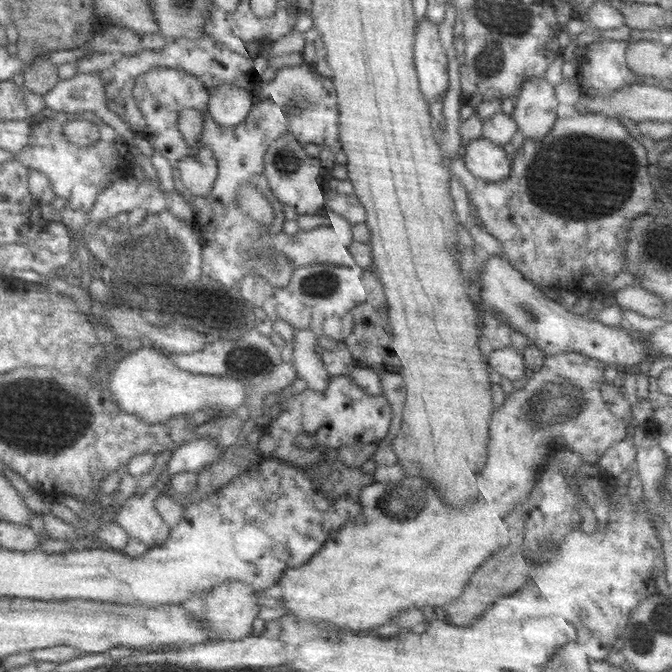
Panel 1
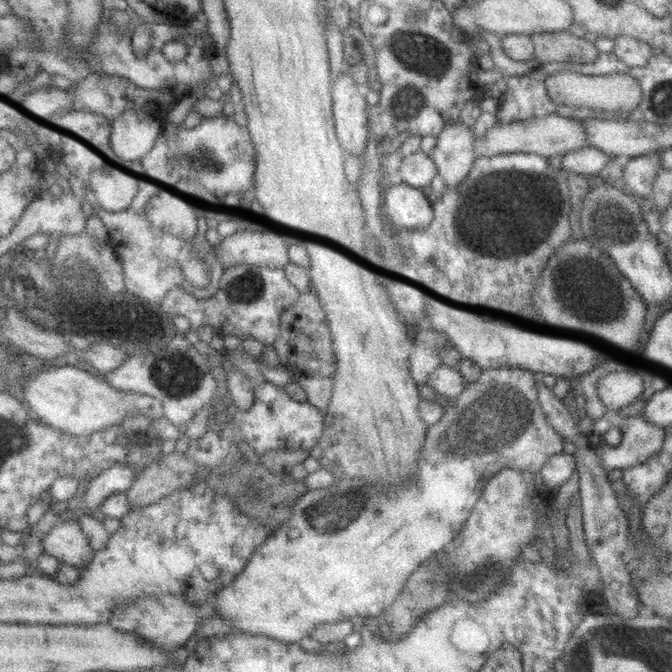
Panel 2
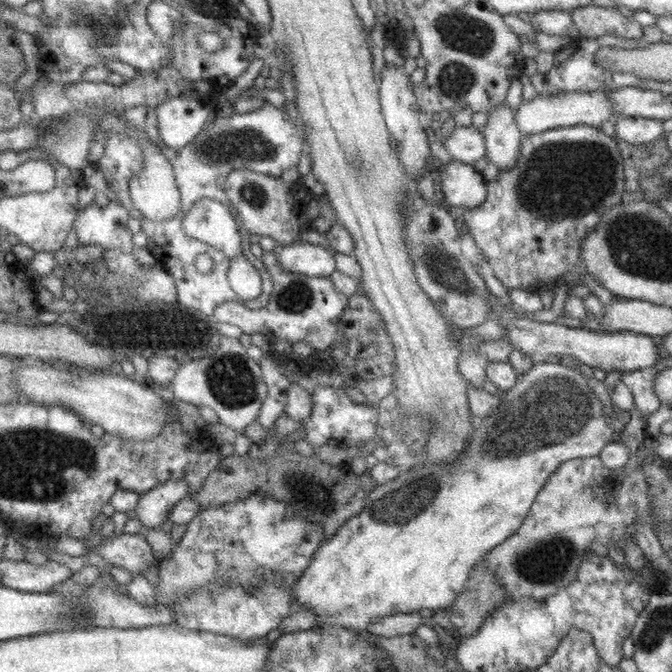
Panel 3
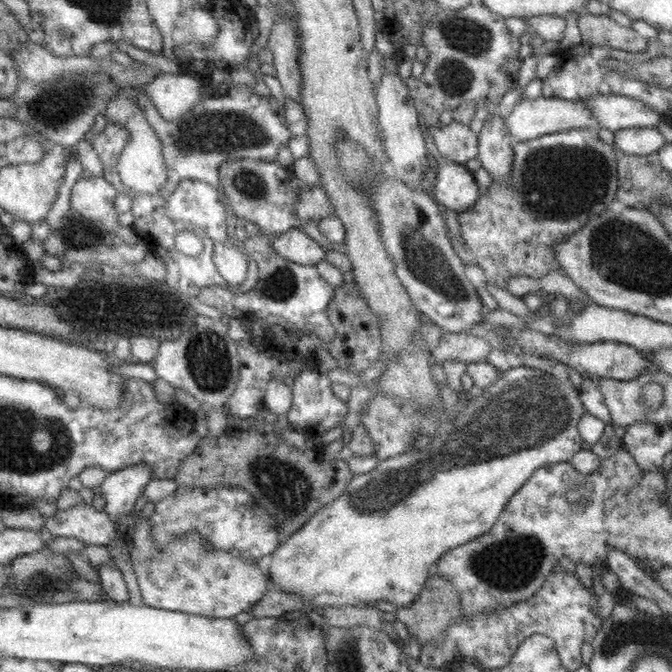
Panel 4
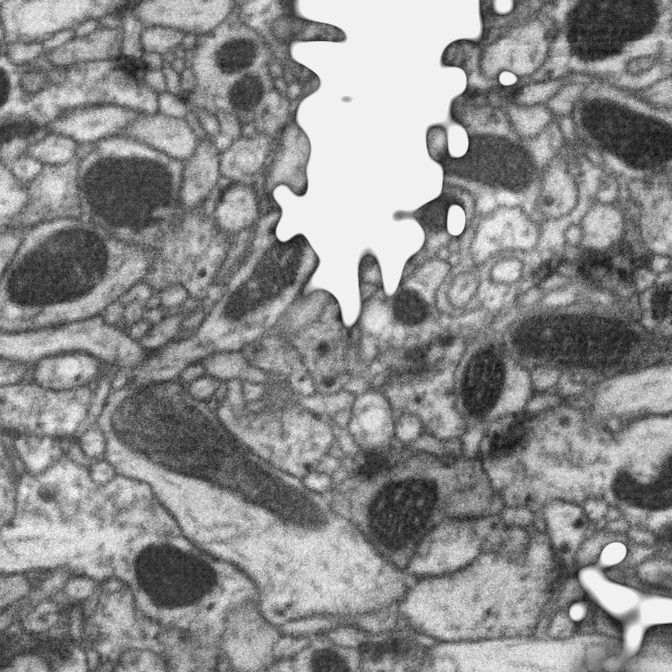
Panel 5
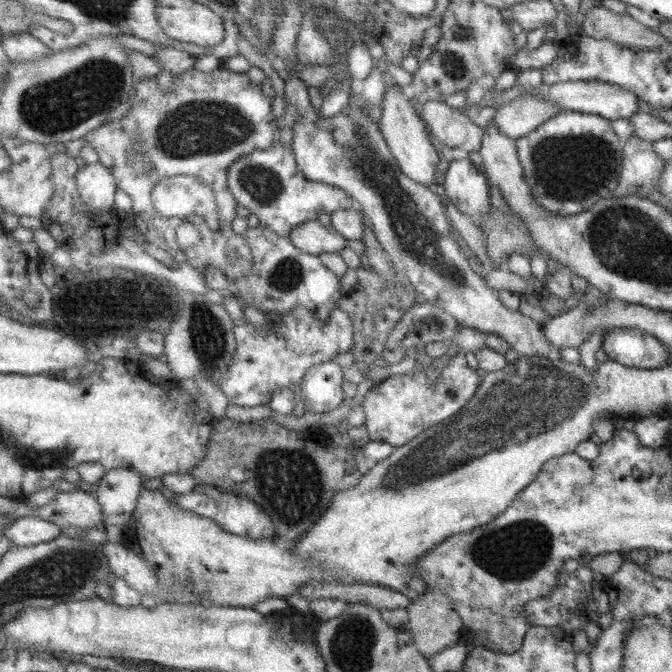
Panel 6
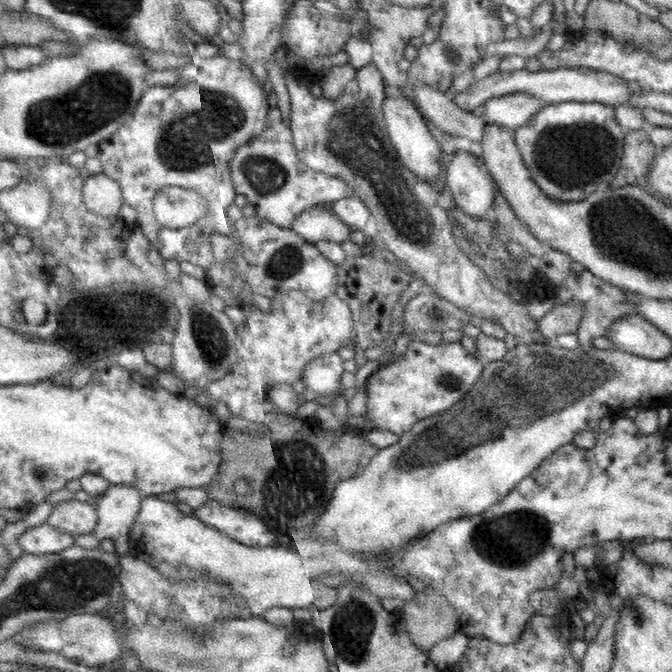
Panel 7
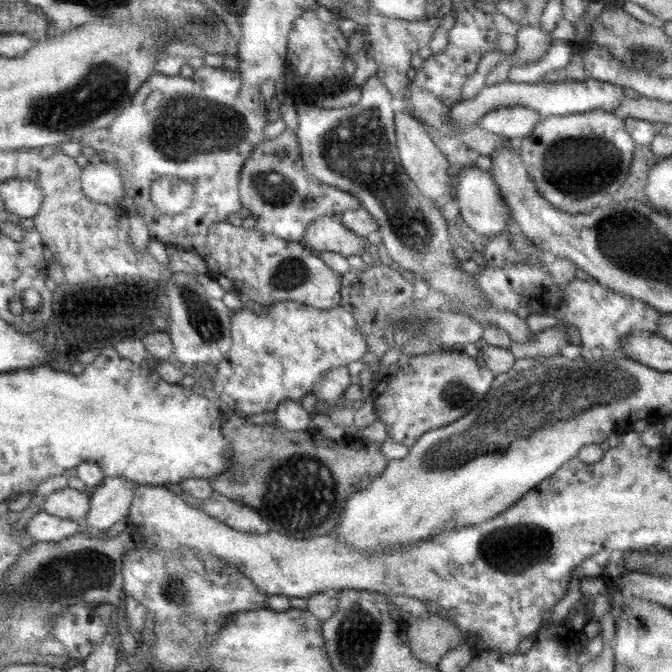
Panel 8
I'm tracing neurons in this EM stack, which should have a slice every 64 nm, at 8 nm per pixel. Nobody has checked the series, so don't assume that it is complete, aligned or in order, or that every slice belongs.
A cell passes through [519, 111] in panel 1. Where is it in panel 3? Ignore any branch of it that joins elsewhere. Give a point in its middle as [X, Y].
[502, 139]

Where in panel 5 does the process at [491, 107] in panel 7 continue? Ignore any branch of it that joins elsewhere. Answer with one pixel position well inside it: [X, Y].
[174, 136]

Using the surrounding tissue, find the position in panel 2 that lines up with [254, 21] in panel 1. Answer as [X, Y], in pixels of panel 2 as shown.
[168, 70]

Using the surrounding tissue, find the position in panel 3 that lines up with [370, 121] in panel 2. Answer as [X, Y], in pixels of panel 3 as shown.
[415, 100]

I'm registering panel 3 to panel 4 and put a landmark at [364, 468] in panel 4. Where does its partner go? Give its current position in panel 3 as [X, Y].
[394, 474]

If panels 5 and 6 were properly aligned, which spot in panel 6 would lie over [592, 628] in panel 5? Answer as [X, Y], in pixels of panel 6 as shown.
[91, 591]

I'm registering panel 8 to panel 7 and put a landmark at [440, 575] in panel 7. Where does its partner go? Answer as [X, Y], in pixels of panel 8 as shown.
[444, 586]

